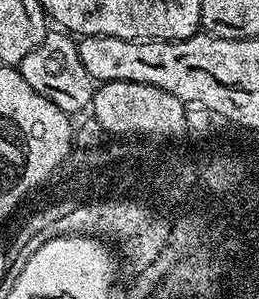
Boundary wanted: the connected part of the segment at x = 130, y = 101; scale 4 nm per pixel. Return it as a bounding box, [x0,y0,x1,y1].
[92,81,187,135]

